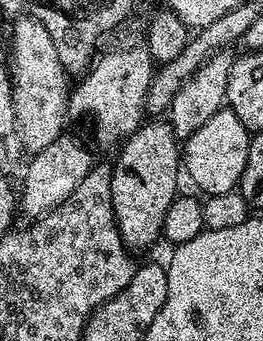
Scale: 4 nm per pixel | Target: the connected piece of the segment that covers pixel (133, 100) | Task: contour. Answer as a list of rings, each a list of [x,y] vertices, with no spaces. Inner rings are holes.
[[[144,45],[124,47],[121,51],[108,51],[102,55],[88,67],[83,76],[85,79],[71,88],[68,110],[73,116],[89,115],[97,141],[104,147],[115,148],[133,135],[145,118],[144,103],[154,74],[154,62]]]

